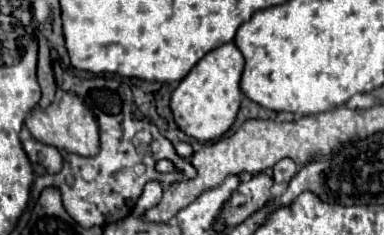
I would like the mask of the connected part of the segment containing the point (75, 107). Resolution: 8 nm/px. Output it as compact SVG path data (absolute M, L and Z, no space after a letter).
M58 89L54 101L46 109L34 111L26 117L26 125L28 125L34 139L38 139L46 145L54 145L60 151L66 149L68 153L74 153L80 157L94 157L100 151L98 123L96 123L92 111L88 111L84 107L84 103L78 95L70 95L68 91Z

